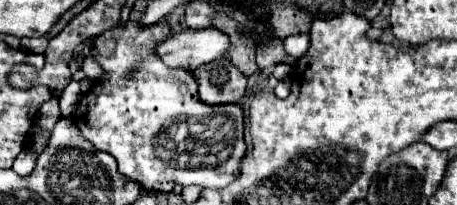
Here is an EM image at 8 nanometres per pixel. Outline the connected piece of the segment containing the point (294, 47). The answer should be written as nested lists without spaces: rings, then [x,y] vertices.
[[[303,33],[296,36],[289,36],[283,40],[284,48],[289,50],[291,56],[301,58],[310,46],[309,34]]]

